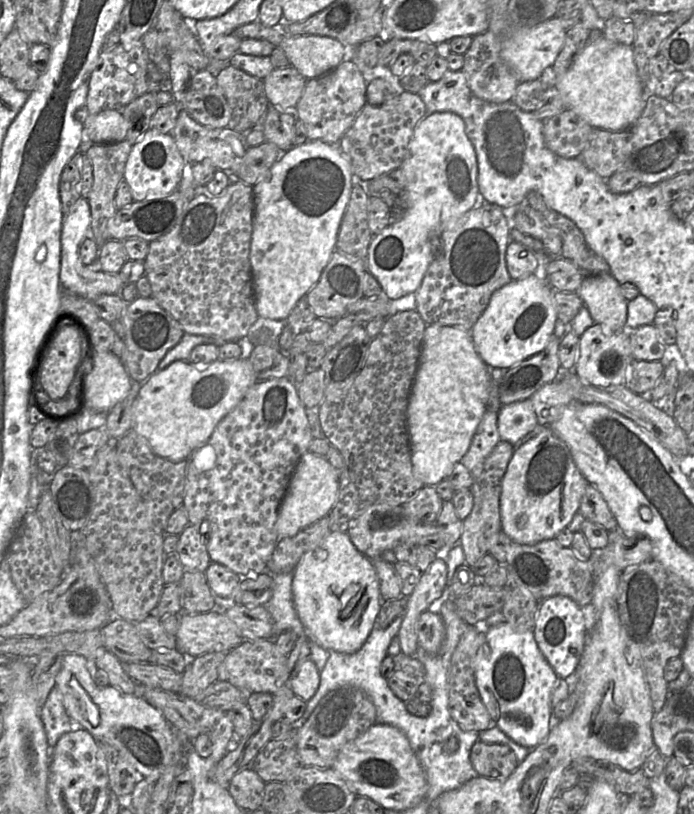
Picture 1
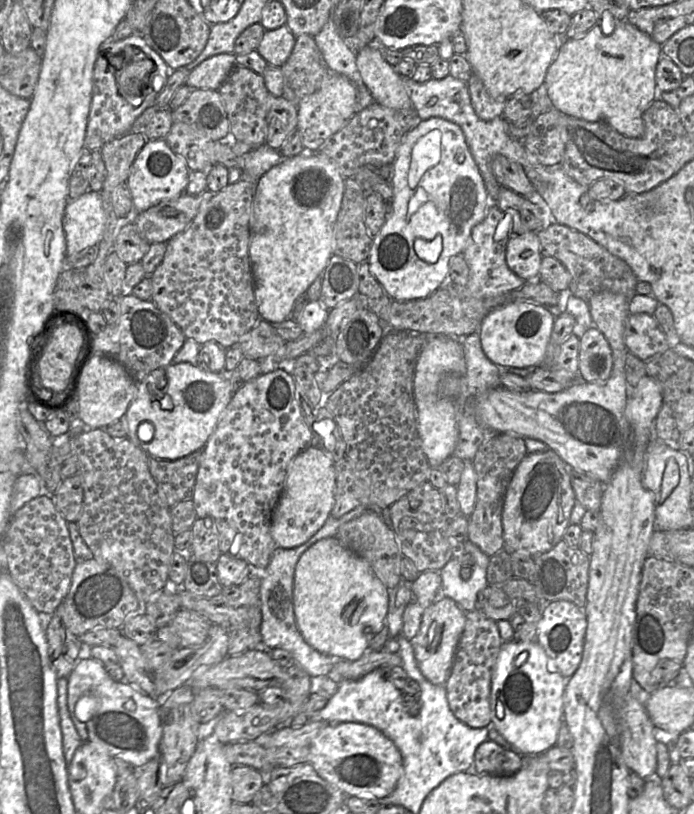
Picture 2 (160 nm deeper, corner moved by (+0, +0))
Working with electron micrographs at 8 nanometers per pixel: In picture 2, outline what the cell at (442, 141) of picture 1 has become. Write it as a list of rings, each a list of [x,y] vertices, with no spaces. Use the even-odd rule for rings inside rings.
[[[439,117],[422,120],[404,136],[396,152],[393,167],[393,198],[387,203],[386,221],[378,235],[373,238],[368,263],[370,272],[393,301],[411,301],[426,298],[441,287],[449,273],[450,258],[462,254],[472,228],[485,218],[487,190],[462,129],[457,124]],[[458,152],[464,154],[462,163],[455,160]],[[438,235],[442,237],[439,259],[435,263],[420,259],[414,249],[416,239],[432,240]]]

